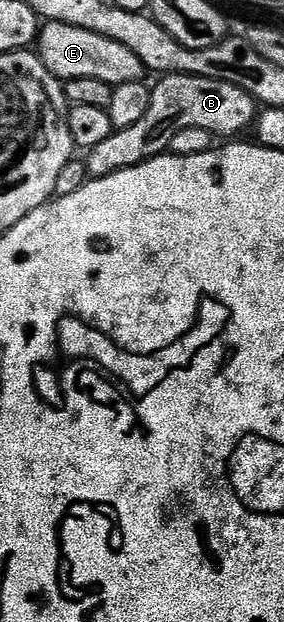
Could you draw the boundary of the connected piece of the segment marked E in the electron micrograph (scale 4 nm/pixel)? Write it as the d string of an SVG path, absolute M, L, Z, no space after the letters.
M43 22L36 40L36 54L48 69L48 73L52 73L58 81L92 77L115 88L125 83L139 82L144 75L140 57L136 57L132 49L120 45L120 41L112 41L112 37L100 37L100 33L92 33L76 25Z

